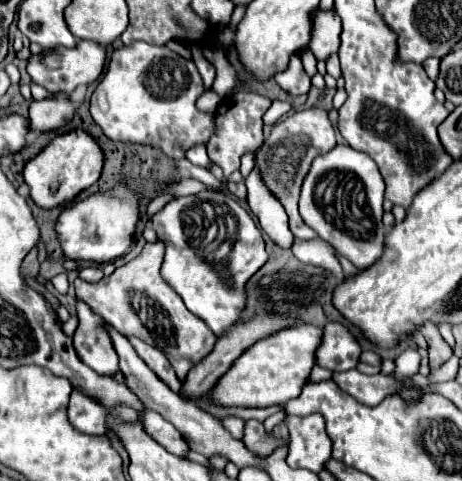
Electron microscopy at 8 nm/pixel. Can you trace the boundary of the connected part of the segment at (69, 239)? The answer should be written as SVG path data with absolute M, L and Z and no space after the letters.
M117 185L113 191L105 195L93 195L85 201L75 201L71 207L65 207L59 215L59 223L55 225L55 231L59 235L63 253L69 259L87 259L87 261L111 261L127 251L131 245L131 235L135 231L137 223L137 191L129 185Z

